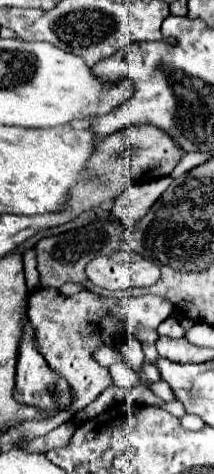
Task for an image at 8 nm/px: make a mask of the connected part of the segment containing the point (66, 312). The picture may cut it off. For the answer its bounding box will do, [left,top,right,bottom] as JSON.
[29,288,174,412]

